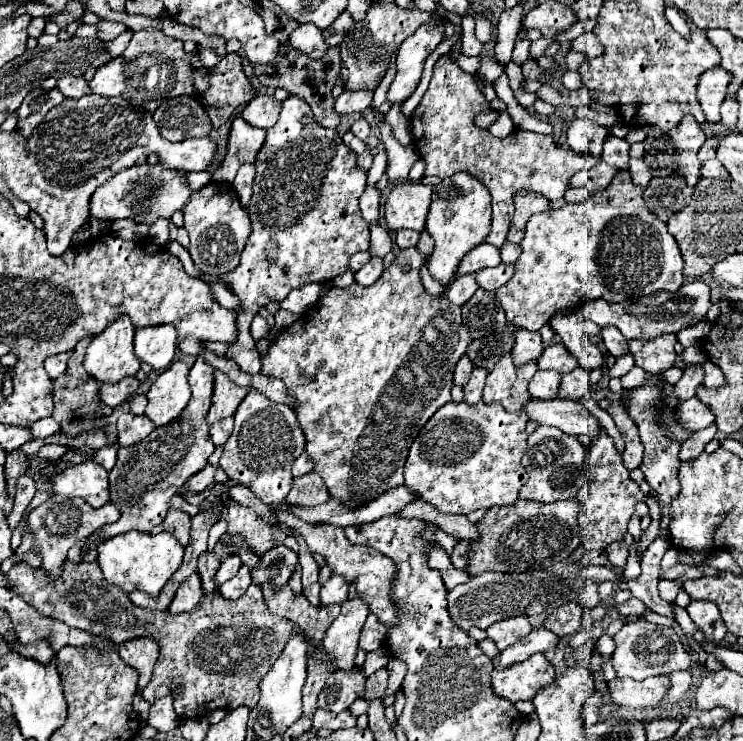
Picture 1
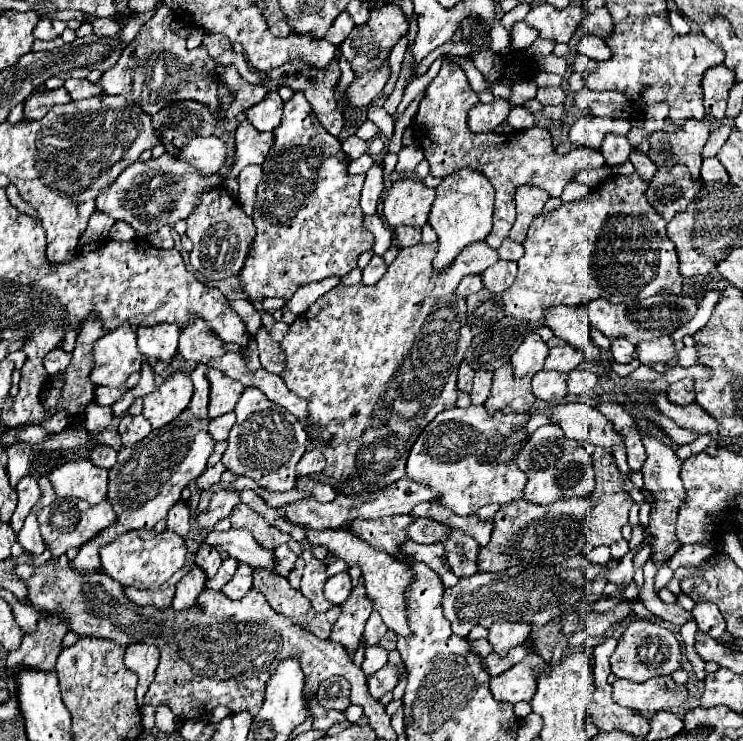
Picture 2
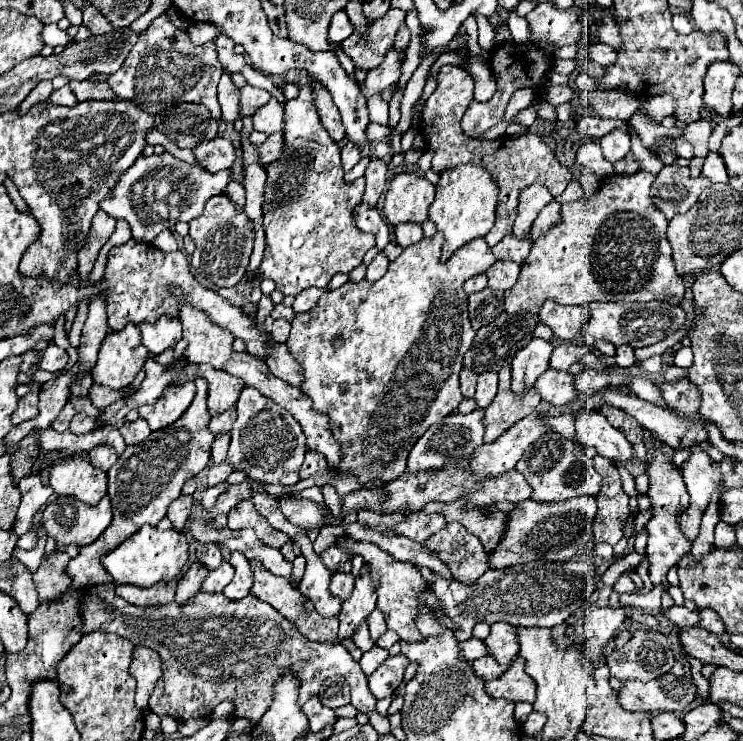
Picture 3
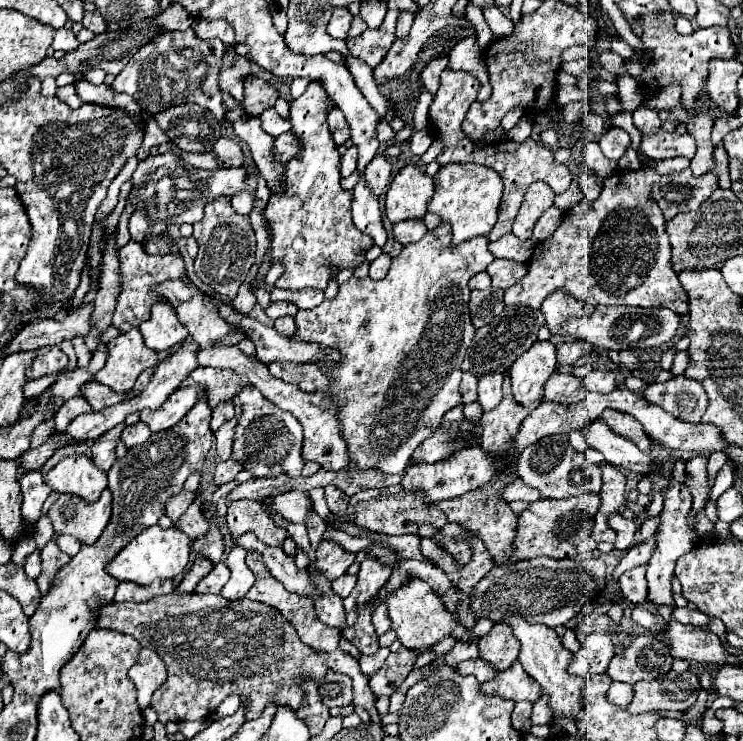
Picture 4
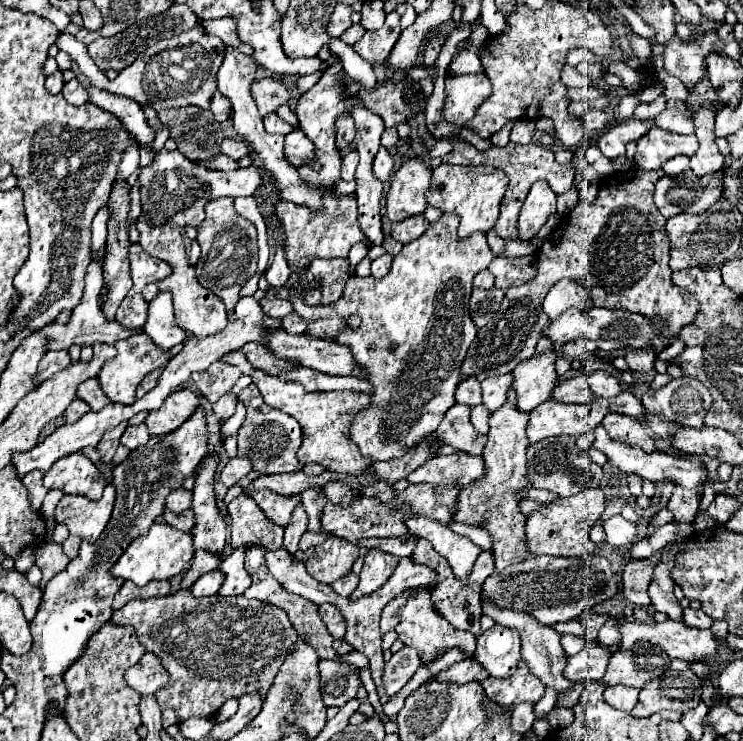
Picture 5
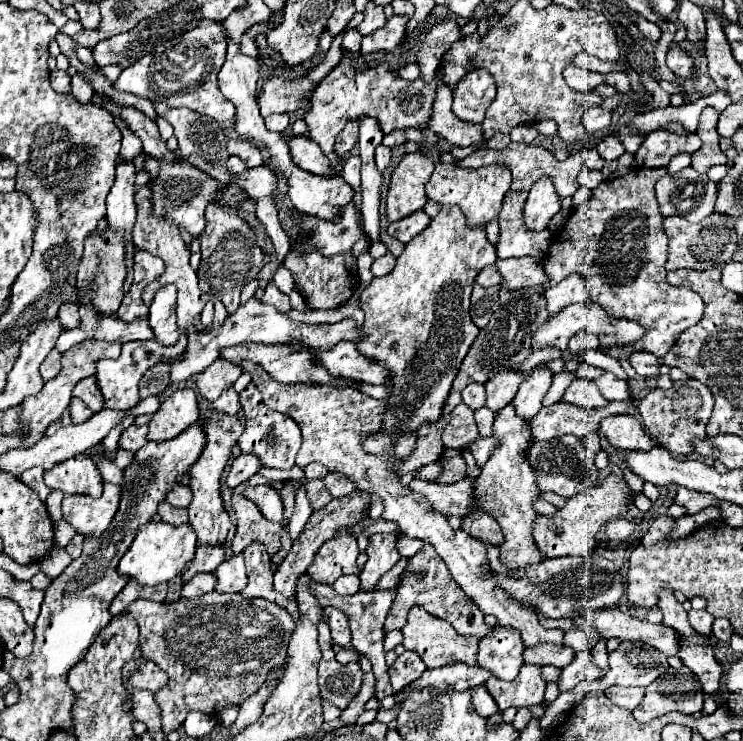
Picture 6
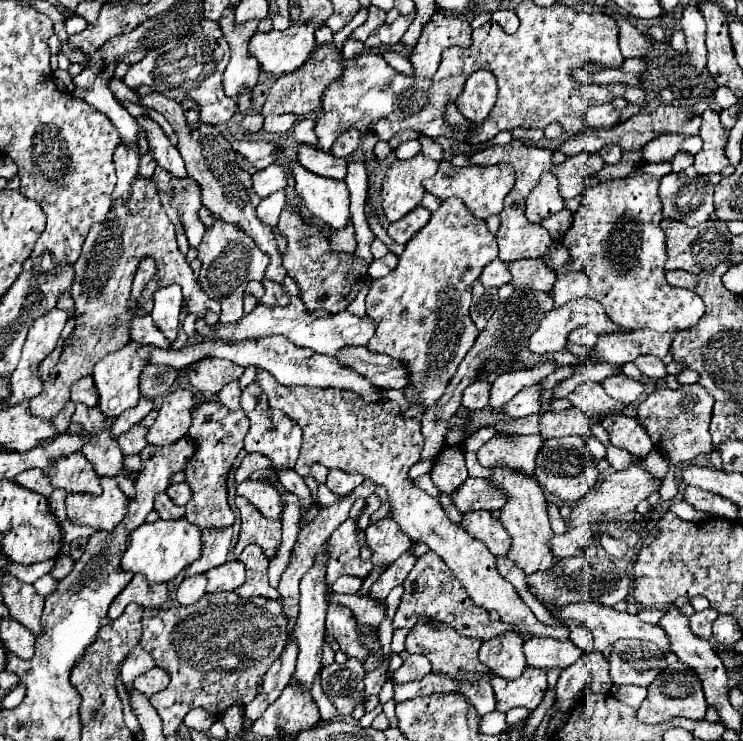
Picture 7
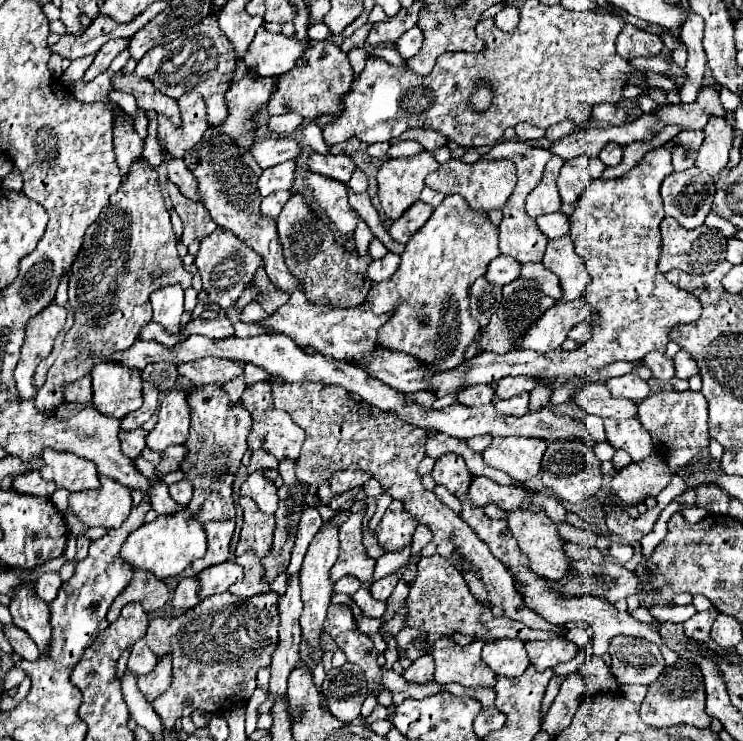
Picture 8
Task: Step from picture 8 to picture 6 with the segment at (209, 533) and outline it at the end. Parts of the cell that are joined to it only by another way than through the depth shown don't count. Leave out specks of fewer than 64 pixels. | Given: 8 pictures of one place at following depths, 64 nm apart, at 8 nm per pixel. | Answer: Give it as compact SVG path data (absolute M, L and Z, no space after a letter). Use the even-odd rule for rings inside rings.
M200 544L196 548L196 556L192 560L192 564L186 568L186 572L182 574L182 580L188 582L190 578L194 578L198 572L214 572L216 566L224 560L226 550L222 544L216 546L208 546L208 544Z

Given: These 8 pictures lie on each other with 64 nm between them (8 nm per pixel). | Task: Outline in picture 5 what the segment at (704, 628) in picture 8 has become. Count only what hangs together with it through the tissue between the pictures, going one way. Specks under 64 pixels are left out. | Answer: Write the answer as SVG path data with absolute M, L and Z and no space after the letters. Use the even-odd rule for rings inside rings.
M686 608L684 610L684 624L688 624L690 628L710 628L712 626L712 618L708 614L704 614L702 610L692 610L692 608Z

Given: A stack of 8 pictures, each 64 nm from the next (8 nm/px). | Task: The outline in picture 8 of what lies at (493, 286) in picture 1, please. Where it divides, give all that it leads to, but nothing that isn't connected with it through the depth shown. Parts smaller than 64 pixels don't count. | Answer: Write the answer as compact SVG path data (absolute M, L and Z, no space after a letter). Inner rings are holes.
M534 262L532 264L522 264L522 274L520 276L534 278L540 284L540 288L544 290L546 296L550 296L554 300L562 298L562 288L560 288L558 278L552 272L548 272L540 262L538 264L534 264Z

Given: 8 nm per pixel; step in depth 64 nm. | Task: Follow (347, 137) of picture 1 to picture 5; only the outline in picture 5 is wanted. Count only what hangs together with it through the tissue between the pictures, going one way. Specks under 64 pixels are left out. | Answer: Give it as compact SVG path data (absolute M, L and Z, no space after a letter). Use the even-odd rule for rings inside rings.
M352 150L352 152L348 152L344 156L344 162L342 162L342 178L344 180L354 180L356 166L358 166L358 152Z

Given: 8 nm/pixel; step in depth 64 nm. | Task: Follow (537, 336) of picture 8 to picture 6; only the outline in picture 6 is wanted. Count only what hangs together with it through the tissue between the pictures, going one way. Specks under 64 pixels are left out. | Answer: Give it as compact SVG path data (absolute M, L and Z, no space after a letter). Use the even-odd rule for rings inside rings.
M588 300L586 304L570 304L564 310L560 310L558 314L550 316L534 334L532 338L532 350L540 350L540 348L548 348L554 346L558 350L566 350L568 340L572 338L572 334L576 334L578 330L590 330L592 334L598 336L600 346L612 346L612 344L628 344L632 340L638 340L644 334L644 328L640 328L640 324L632 324L630 320L616 320L612 316L608 316L604 312L604 308L592 300Z

